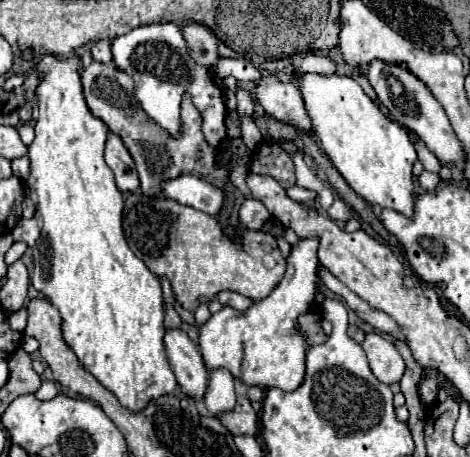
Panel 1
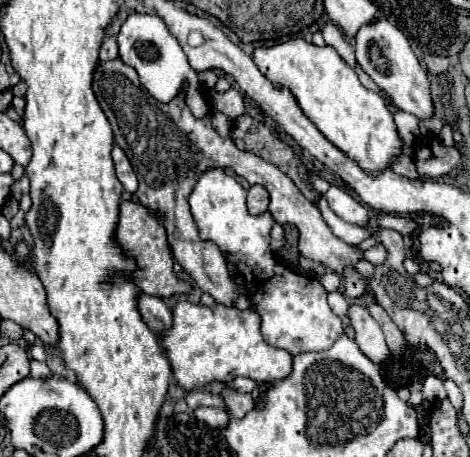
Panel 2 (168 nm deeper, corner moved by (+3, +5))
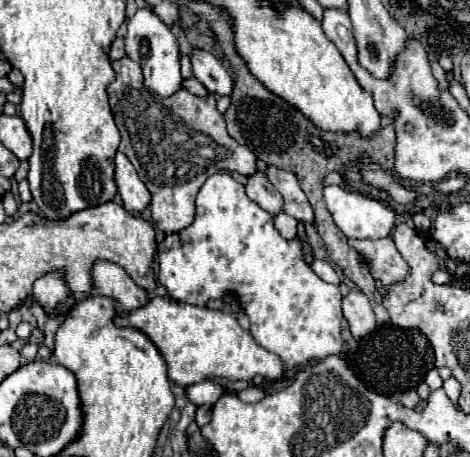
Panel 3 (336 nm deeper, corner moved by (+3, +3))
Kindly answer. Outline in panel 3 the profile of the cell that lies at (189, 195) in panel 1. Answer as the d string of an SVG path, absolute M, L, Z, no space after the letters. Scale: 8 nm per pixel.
M217 172L205 180L197 194L197 214L191 226L175 234L173 244L157 244L159 284L167 294L185 304L205 306L209 300L221 298L221 294L235 292L241 298L241 308L251 322L251 336L259 346L277 354L286 370L301 366L309 360L321 360L331 354L343 352L341 338L341 292L335 284L323 282L311 266L305 262L303 244L299 238L285 240L273 226L273 216L247 198L243 184L235 182L229 174Z

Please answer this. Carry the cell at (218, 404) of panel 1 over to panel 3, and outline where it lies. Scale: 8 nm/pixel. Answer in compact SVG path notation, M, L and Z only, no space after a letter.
M211 380L197 382L187 388L187 398L195 406L213 406L221 394L223 394L223 388Z

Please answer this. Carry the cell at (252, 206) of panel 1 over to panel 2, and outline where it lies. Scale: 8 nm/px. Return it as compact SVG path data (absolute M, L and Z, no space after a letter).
M251 186L249 192L247 192L247 208L249 208L249 214L253 216L259 216L267 210L269 206L269 194L263 186Z

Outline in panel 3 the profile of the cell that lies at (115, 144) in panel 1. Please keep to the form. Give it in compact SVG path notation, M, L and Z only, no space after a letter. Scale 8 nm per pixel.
M117 152L115 156L115 182L117 182L117 192L123 198L123 208L133 216L139 216L141 210L149 206L151 194L147 186L141 182L133 164L121 152Z

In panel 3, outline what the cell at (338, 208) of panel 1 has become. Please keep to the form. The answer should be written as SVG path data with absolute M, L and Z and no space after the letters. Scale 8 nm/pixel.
M325 186L325 202L347 238L385 238L395 226L395 212L381 200L347 192L341 186Z

